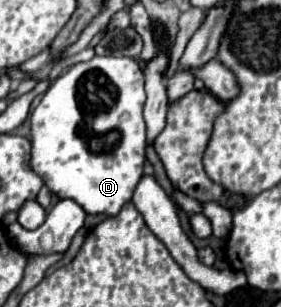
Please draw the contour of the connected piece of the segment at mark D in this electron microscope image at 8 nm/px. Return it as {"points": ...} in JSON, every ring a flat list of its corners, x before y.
{"points":[[93,57,87,63,75,63,67,73,59,75,49,89,45,91,41,103,35,107,33,115,31,115,31,167,35,173,39,173,39,177,43,179,43,183,59,197,59,199,73,199,77,201,85,213,91,215,117,215,125,203,131,201,133,191,143,175,143,163,145,163,145,119,143,119,143,103,145,103,145,89,143,89,143,71,137,65,135,59,131,57]]}

